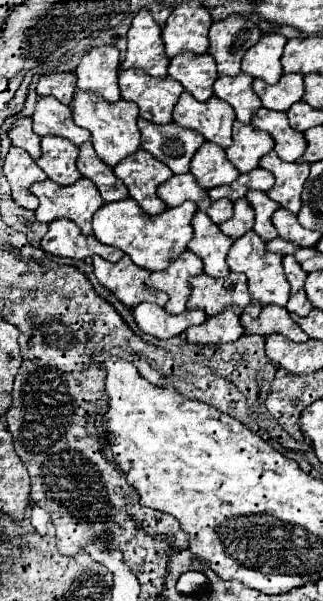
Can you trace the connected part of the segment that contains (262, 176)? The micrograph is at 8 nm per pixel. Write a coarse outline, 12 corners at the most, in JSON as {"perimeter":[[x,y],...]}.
{"perimeter":[[264,168],[240,174],[234,184],[210,188],[212,200],[242,198],[248,190],[268,192],[274,174]]}

